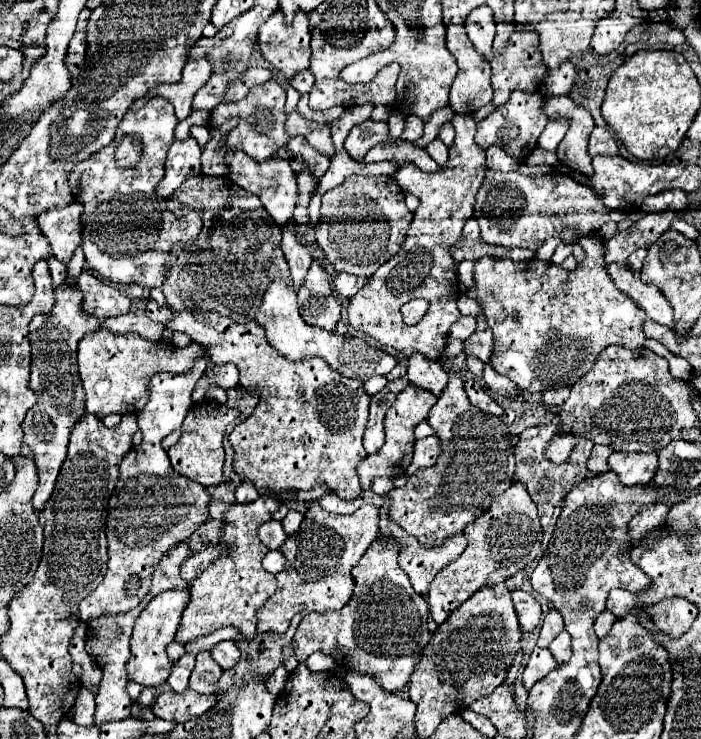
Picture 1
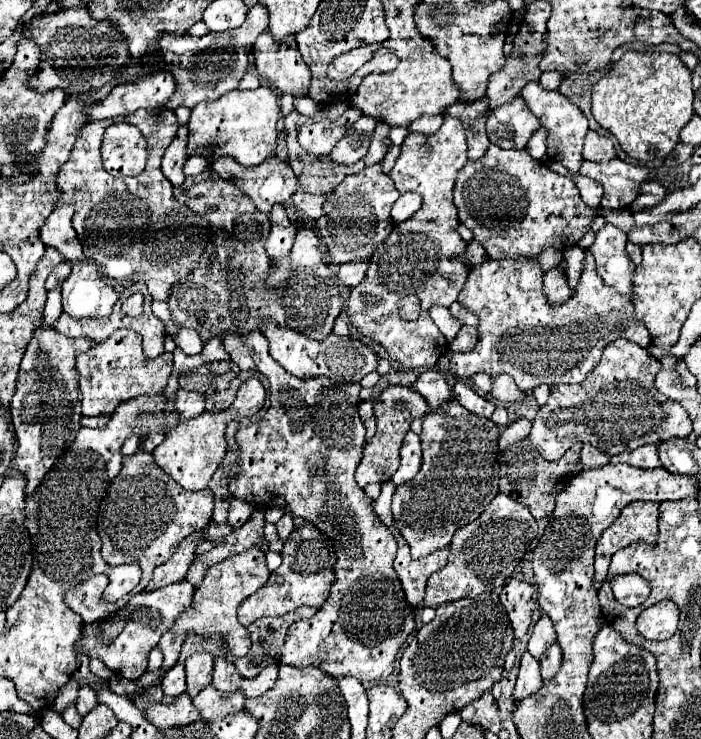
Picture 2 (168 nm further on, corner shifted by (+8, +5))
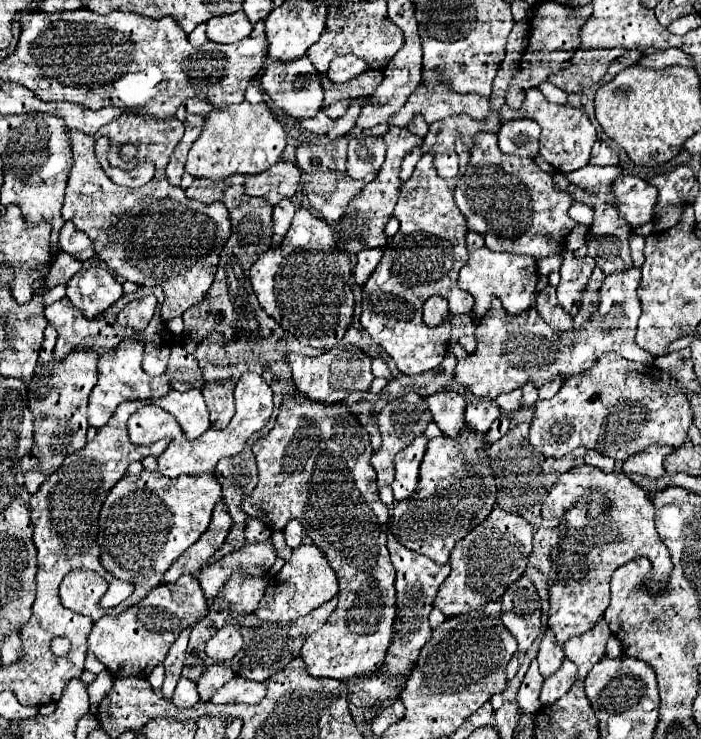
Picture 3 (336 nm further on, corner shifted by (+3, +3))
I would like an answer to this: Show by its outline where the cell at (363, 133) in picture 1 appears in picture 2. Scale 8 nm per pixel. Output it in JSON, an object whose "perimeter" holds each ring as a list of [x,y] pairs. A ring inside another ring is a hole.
{"perimeter":[[[366,115],[360,117],[360,121],[356,121],[356,125],[348,129],[346,137],[342,137],[338,145],[332,149],[330,153],[332,161],[340,165],[354,165],[360,159],[364,159],[374,135],[374,127],[376,127],[376,119],[366,117]]]}

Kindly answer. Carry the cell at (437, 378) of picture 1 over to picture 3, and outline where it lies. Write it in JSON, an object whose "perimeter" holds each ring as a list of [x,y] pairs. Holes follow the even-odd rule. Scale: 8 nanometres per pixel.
{"perimeter":[[[439,391],[429,395],[427,399],[429,411],[433,413],[433,421],[439,425],[443,435],[457,437],[465,427],[465,399],[457,391]]]}

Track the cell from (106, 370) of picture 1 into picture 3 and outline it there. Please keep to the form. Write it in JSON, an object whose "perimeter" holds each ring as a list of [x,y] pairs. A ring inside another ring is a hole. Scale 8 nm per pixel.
{"perimeter":[[[123,339],[115,351],[99,357],[99,363],[97,363],[99,381],[89,395],[89,409],[87,409],[87,421],[91,427],[95,429],[103,427],[113,417],[117,405],[125,399],[153,399],[153,397],[163,397],[169,393],[171,389],[169,377],[147,375],[141,367],[141,359],[143,359],[143,343],[137,339]]]}

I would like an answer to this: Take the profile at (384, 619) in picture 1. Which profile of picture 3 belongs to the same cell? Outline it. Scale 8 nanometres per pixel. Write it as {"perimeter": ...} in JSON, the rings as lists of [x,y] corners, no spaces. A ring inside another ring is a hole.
{"perimeter":[[[301,393],[287,395],[279,407],[273,429],[253,443],[259,467],[259,483],[251,495],[243,499],[243,511],[261,519],[269,529],[283,529],[289,519],[299,519],[309,539],[327,555],[339,579],[337,607],[327,623],[305,639],[299,657],[313,677],[331,677],[347,681],[353,677],[369,677],[381,667],[393,639],[393,621],[397,615],[395,573],[385,547],[389,509],[379,499],[375,471],[369,465],[373,447],[369,433],[345,403],[317,403]]]}

